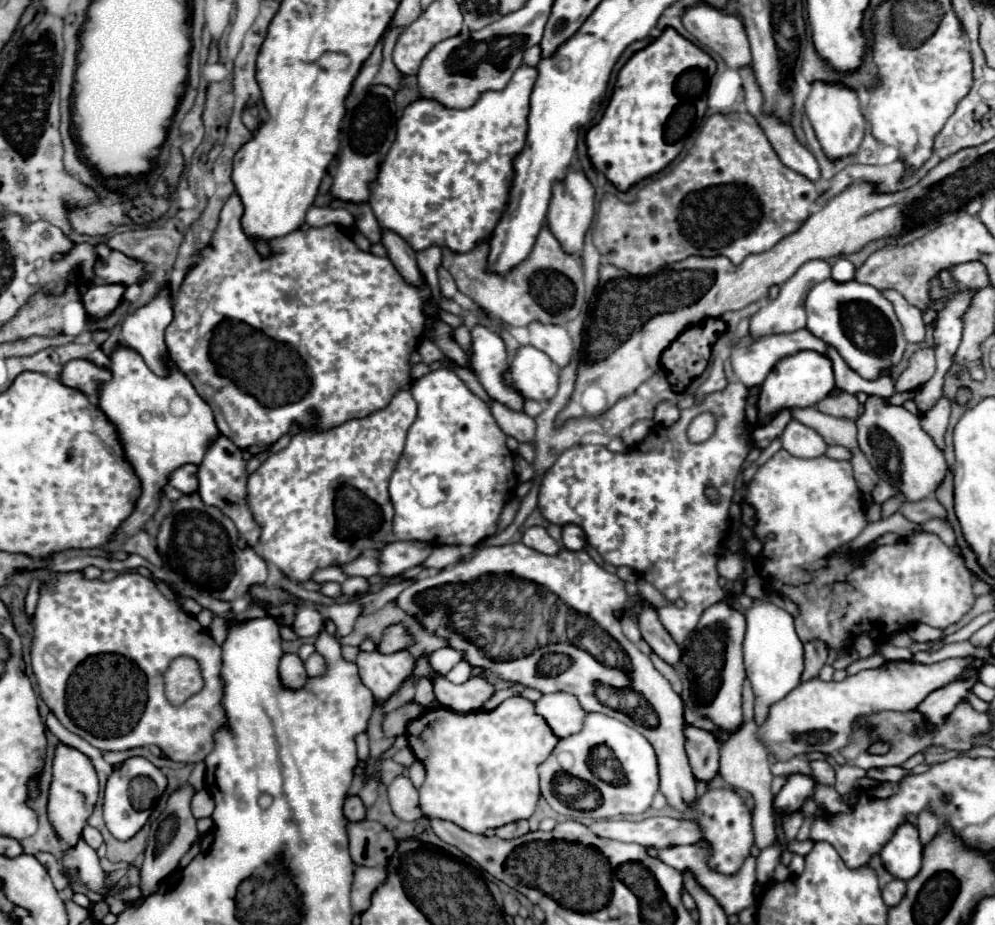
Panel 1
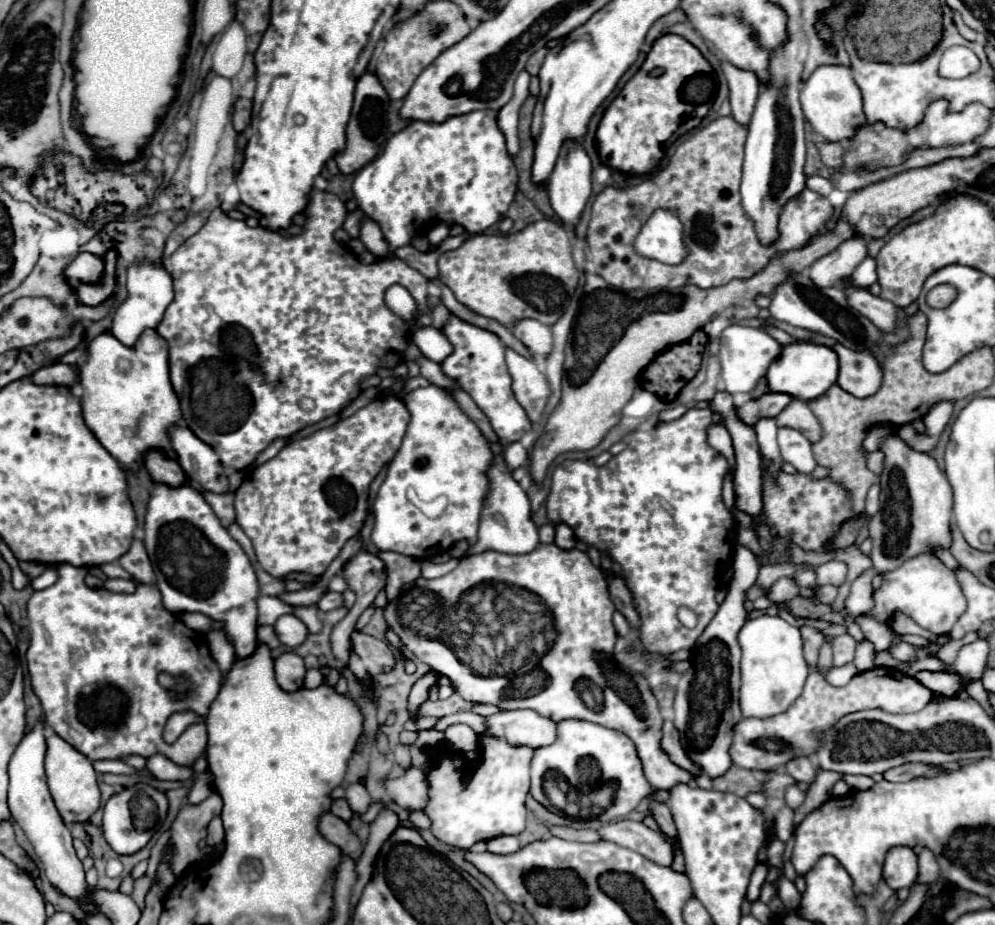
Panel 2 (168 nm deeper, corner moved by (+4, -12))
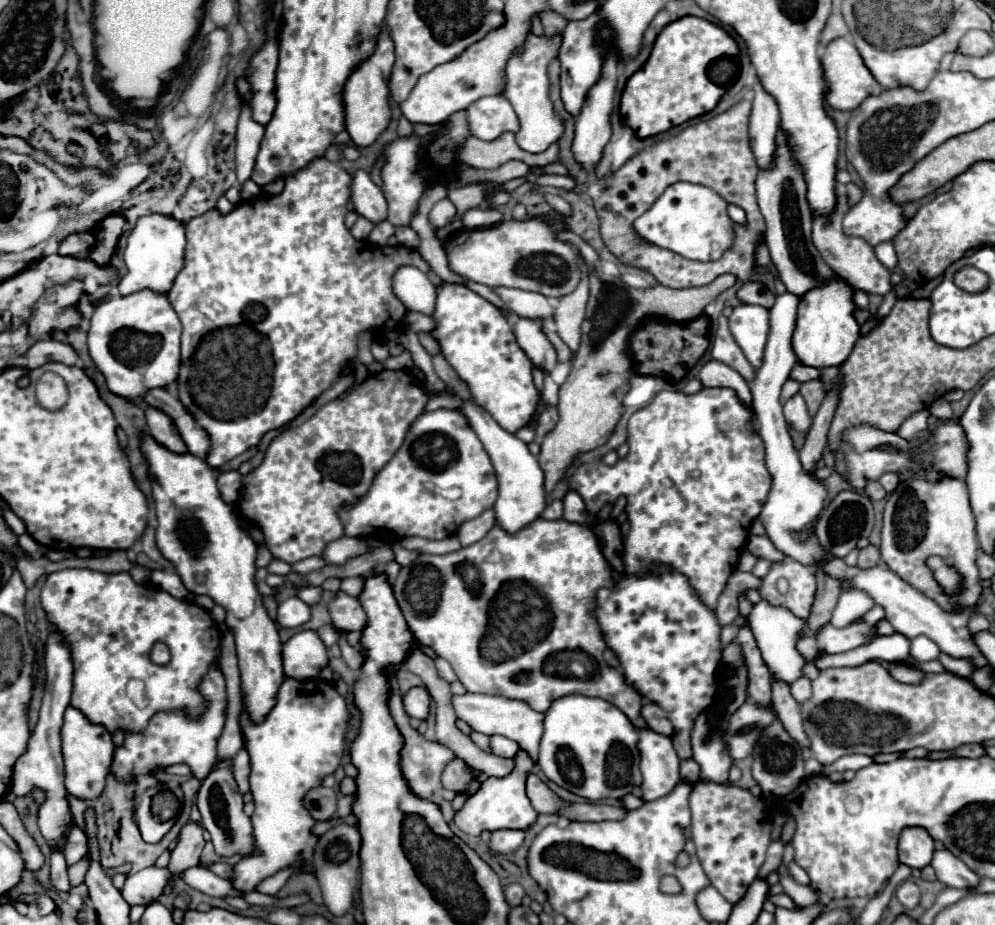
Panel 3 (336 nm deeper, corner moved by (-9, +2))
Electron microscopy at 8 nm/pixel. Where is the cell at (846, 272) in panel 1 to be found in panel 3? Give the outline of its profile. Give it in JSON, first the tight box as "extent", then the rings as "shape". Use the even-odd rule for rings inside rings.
{"extent":[874,241,896,269],"shape":[[[890,241],[888,243],[880,243],[874,251],[876,251],[876,257],[878,257],[878,261],[882,265],[886,265],[888,269],[896,267],[896,255],[894,255],[894,247],[892,247]]]}

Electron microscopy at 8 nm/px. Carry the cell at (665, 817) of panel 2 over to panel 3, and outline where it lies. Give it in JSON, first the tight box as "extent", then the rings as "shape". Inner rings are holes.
{"extent":[638,729,680,801],"shape":[[[640,729],[638,749],[642,755],[640,769],[644,775],[642,799],[654,801],[666,797],[680,783],[680,759],[672,747],[672,739],[650,729]]]}

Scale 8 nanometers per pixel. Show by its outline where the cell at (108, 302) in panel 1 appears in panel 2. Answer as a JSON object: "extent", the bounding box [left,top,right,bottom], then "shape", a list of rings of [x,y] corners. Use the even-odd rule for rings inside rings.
{"extent":[77,249,115,305],"shape":[[[109,249],[103,255],[103,279],[99,279],[99,283],[81,283],[77,287],[77,299],[85,305],[99,305],[101,301],[105,301],[115,287],[115,251]]]}

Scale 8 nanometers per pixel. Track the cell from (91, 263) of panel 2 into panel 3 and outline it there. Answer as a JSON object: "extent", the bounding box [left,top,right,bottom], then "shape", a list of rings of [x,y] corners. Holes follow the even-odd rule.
{"extent":[58,233,96,257],"shape":[[[76,233],[76,235],[70,235],[66,237],[62,243],[60,243],[60,249],[58,253],[60,255],[72,255],[72,257],[78,257],[78,255],[88,255],[88,251],[94,247],[96,239],[92,233]]]}

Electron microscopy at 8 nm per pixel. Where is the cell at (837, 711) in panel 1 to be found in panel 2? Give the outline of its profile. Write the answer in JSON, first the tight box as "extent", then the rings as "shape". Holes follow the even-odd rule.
{"extent":[729,667,931,771],"shape":[[[875,667],[871,671],[857,673],[845,687],[829,685],[819,671],[811,671],[803,693],[791,703],[785,713],[757,719],[747,717],[735,725],[733,743],[729,749],[731,761],[743,769],[771,771],[779,765],[785,765],[789,759],[807,755],[811,757],[817,751],[819,739],[815,733],[823,733],[835,721],[847,713],[859,709],[883,709],[889,713],[915,713],[921,711],[931,699],[931,691],[923,687],[915,677],[903,675],[895,667]]]}

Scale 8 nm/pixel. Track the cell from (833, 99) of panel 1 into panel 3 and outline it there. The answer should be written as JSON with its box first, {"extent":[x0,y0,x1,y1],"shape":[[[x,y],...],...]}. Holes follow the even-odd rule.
{"extent":[820,39,884,111],"shape":[[[834,39],[820,57],[822,69],[824,69],[824,81],[826,81],[826,93],[824,101],[834,111],[854,111],[860,107],[860,103],[870,95],[880,95],[884,89],[878,85],[878,81],[872,77],[868,67],[864,65],[856,45],[850,39]]]}

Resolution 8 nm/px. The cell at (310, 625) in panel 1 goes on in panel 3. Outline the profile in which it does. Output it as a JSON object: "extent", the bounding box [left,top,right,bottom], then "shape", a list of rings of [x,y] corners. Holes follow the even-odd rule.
{"extent":[278,597,312,627],"shape":[[[288,597],[278,605],[278,623],[282,627],[300,627],[312,617],[310,605],[298,597]]]}

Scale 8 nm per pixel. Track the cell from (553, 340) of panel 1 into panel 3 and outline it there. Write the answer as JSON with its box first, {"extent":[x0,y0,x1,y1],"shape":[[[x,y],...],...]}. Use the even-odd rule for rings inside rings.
{"extent":[494,289,554,321],"shape":[[[494,289],[494,293],[506,303],[506,307],[518,317],[548,321],[554,317],[554,309],[540,293],[528,293],[522,289]]]}

